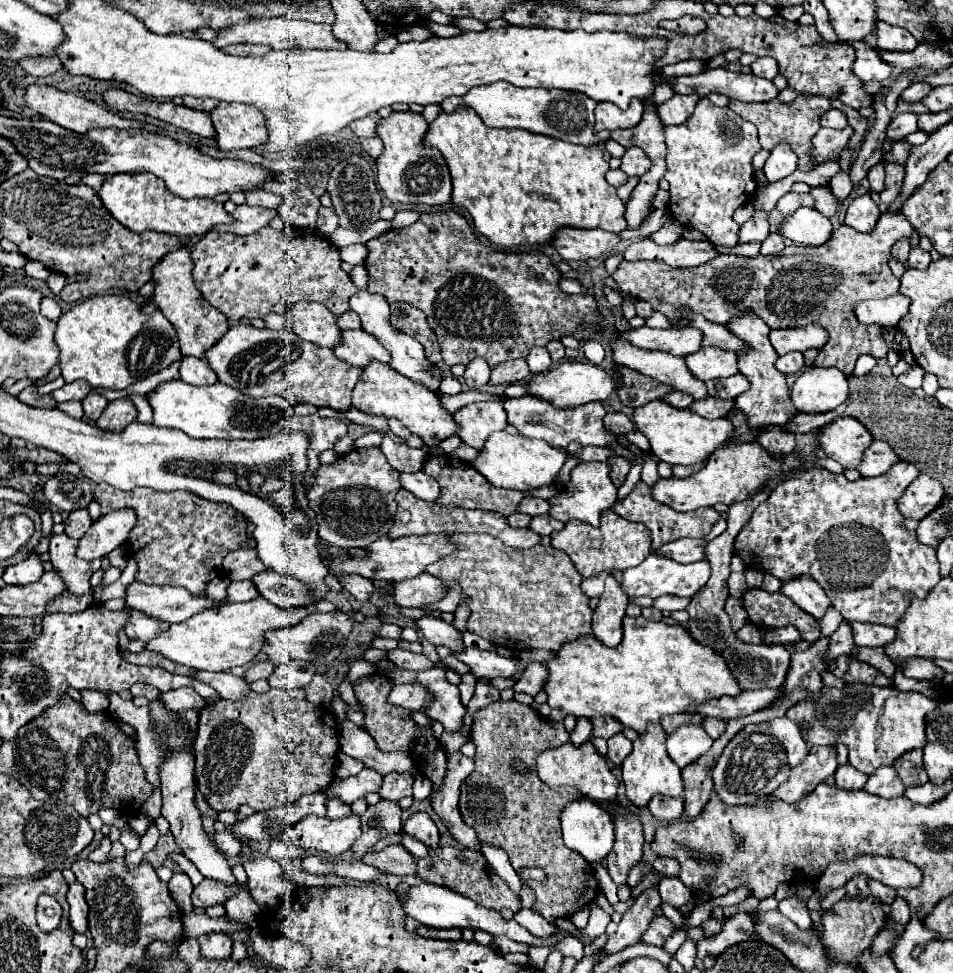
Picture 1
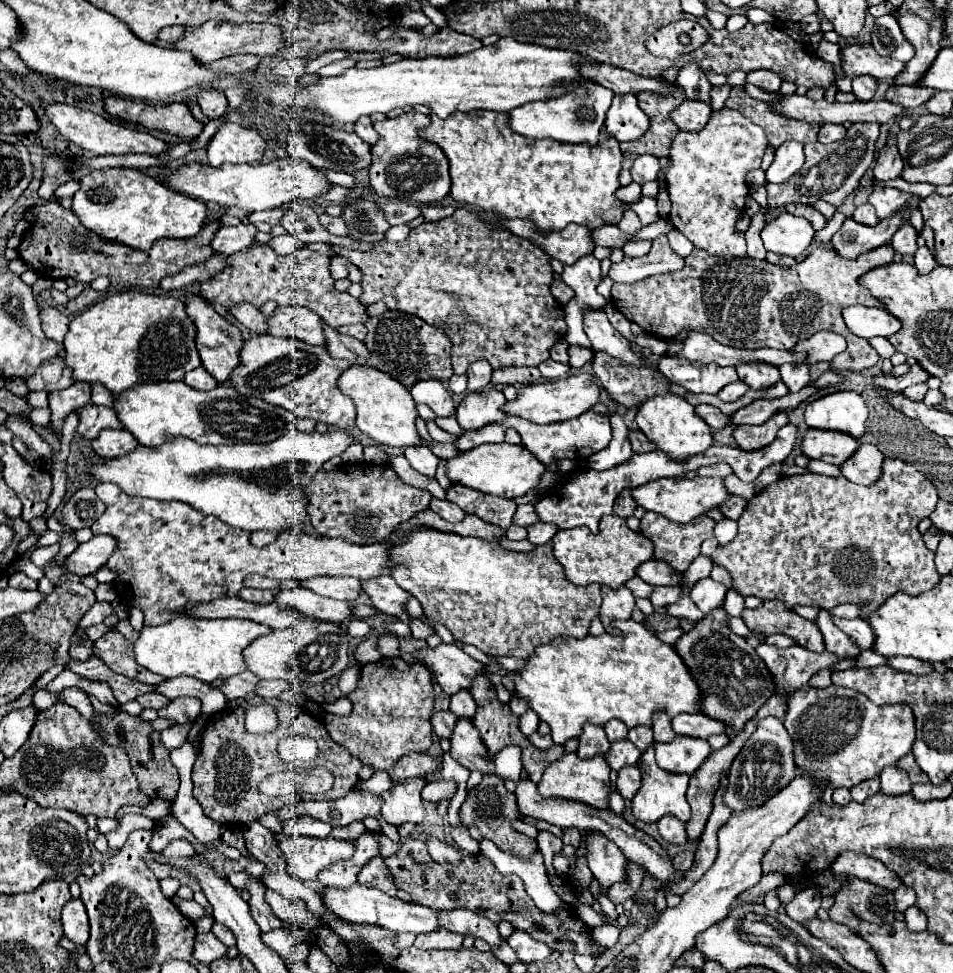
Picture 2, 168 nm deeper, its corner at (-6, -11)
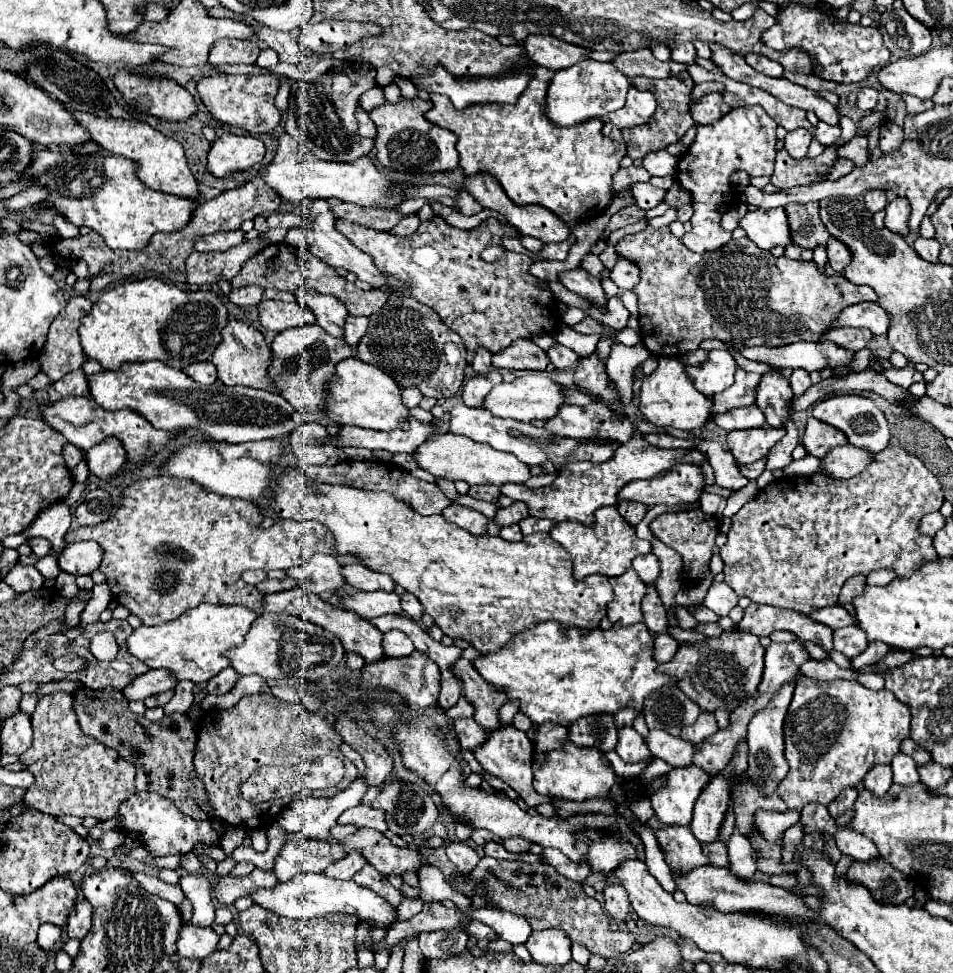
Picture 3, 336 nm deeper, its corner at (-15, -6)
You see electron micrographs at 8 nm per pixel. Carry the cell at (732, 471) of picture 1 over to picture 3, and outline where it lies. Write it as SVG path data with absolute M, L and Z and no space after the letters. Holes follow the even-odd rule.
M679 464L673 466L667 474L659 474L651 480L633 480L625 484L617 500L641 502L645 506L691 504L699 500L703 486L705 482L699 466Z

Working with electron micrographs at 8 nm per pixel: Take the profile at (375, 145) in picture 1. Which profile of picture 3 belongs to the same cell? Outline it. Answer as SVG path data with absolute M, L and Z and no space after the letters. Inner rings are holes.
M361 64L343 68L331 76L319 80L293 80L289 92L289 110L285 132L291 134L299 144L307 146L317 158L333 162L351 162L363 154L369 154L373 140L357 134L357 100L359 96L375 86L375 68Z

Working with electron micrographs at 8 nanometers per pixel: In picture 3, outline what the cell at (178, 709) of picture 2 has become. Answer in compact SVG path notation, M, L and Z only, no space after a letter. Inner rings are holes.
M183 680L177 682L175 686L175 696L163 706L165 714L173 714L173 712L187 712L189 706L193 704L193 682L191 680Z

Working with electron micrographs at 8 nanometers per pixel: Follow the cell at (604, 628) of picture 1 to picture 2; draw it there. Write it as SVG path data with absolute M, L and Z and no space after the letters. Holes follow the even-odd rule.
M602 587L602 607L600 607L600 619L608 633L616 635L616 629L612 627L612 621L616 619L630 619L634 611L634 595L628 587Z

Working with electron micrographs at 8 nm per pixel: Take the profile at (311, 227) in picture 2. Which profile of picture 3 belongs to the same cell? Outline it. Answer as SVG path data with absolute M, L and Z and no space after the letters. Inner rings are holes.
M303 226L289 230L287 236L285 236L285 240L283 240L283 244L299 248L299 250L307 250L307 240L303 238Z

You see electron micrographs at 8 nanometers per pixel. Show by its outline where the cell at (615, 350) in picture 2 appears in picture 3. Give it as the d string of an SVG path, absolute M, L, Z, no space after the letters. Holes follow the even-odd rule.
M575 268L575 270L569 270L569 272L561 272L559 274L559 282L569 288L571 292L583 296L583 298L589 298L589 300L595 300L593 306L601 310L601 306L607 304L605 300L605 292L601 288L601 282L599 278L591 276L589 272L585 272L583 268Z

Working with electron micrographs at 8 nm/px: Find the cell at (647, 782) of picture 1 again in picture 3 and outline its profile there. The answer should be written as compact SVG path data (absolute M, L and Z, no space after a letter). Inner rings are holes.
M697 766L675 768L673 772L669 772L667 790L663 790L663 794L655 794L655 798L651 800L657 818L667 826L689 826L695 800L709 784L709 780L711 776L703 774L703 770L699 770Z

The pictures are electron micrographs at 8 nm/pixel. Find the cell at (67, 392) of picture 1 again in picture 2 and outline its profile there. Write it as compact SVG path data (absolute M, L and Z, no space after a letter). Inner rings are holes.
M82 381L72 383L70 387L66 387L62 391L48 393L48 403L50 403L50 411L52 411L50 427L56 431L56 435L60 435L66 415L74 409L88 405L90 397L92 397L92 387L90 387L90 383L82 383Z

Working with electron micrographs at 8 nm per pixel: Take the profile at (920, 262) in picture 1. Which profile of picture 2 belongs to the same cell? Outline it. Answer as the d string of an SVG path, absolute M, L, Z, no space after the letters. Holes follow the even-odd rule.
M920 247L920 249L916 251L916 255L914 255L914 267L916 267L918 273L922 273L922 275L930 273L930 271L936 267L936 261L934 261L932 253L928 251L928 247Z

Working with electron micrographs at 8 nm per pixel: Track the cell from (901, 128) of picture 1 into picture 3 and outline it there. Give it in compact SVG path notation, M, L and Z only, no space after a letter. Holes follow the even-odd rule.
M903 96L905 98L905 104L907 104L907 112L909 114L915 114L915 112L923 112L923 110L929 110L933 108L933 100L921 100L921 98L911 98L911 96Z

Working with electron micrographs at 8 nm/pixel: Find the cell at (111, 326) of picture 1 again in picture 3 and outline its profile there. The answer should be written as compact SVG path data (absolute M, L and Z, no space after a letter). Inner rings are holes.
M153 276L103 292L91 312L81 320L79 336L83 352L95 358L105 370L117 370L125 362L143 360L161 360L183 370L191 362L211 358L221 342L221 330L227 320L227 308L217 292L187 292Z

